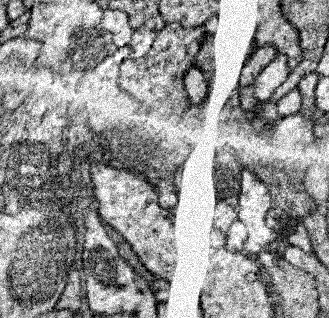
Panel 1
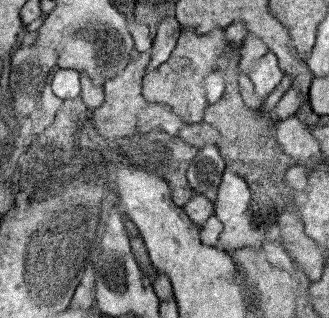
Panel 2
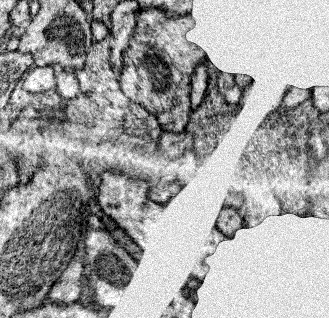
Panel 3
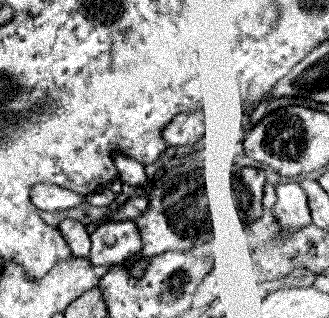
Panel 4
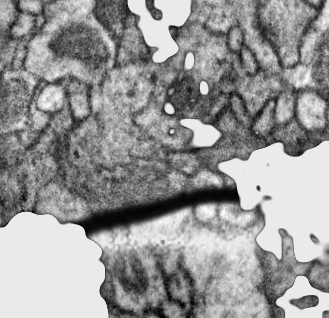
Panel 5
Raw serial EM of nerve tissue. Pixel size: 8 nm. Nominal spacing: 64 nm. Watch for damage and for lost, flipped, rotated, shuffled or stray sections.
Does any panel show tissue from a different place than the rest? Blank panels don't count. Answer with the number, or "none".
4

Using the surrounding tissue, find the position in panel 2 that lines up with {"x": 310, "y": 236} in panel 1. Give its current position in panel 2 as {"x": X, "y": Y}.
{"x": 287, "y": 233}

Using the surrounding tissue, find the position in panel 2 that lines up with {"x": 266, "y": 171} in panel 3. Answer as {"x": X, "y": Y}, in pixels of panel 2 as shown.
{"x": 260, "y": 156}

